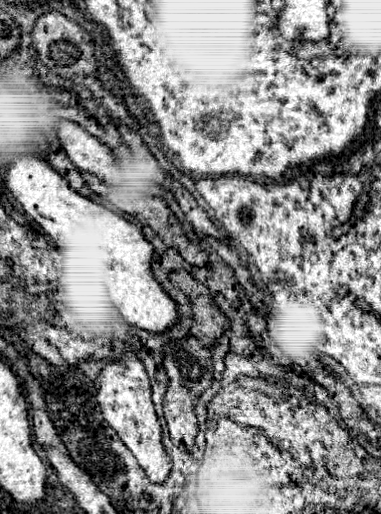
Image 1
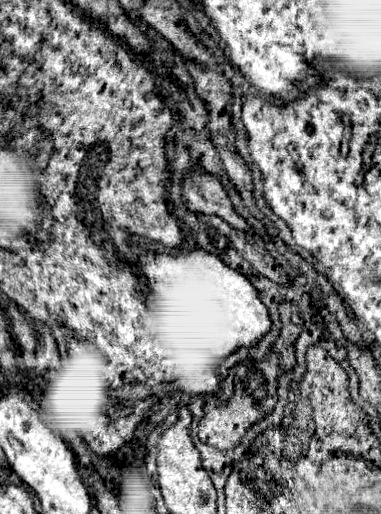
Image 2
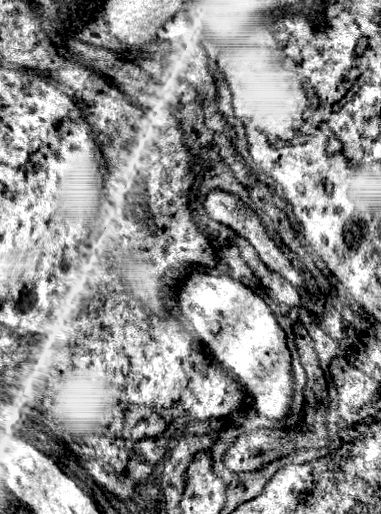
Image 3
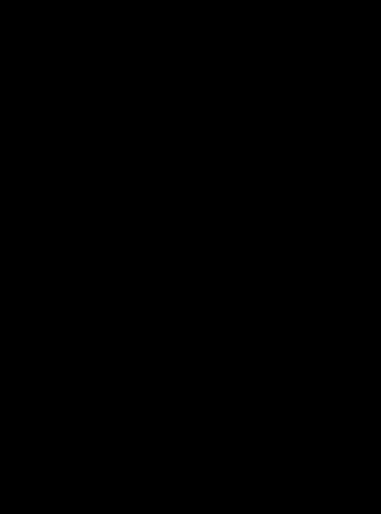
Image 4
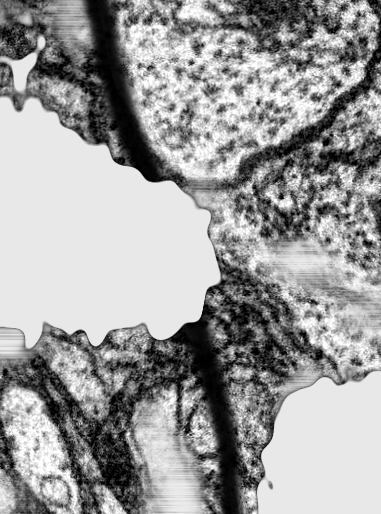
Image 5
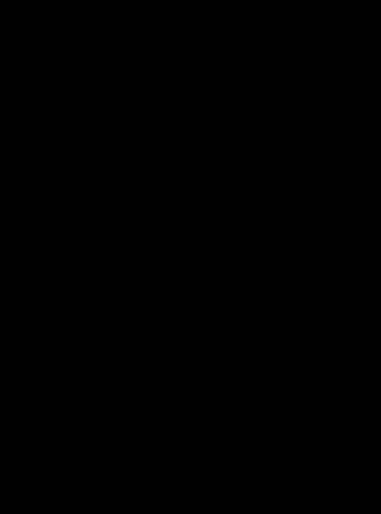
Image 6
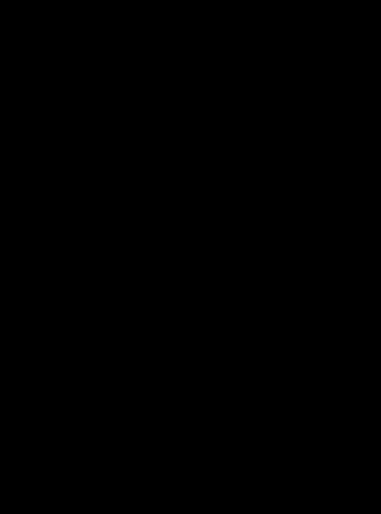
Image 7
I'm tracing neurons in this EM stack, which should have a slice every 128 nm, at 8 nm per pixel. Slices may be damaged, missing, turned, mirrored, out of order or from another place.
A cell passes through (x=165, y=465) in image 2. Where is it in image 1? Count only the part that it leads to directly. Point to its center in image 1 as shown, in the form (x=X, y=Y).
(x=125, y=394)

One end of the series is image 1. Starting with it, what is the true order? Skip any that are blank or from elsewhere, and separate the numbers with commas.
1, 5, 2, 3

